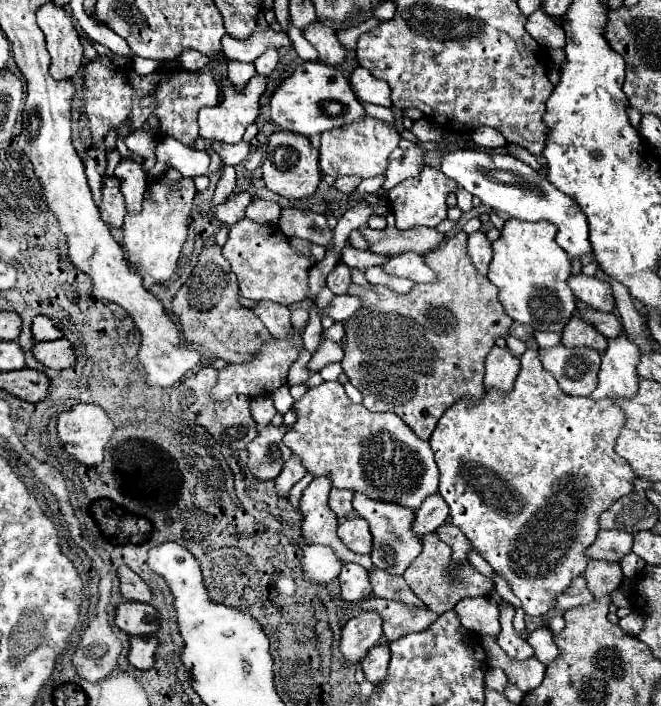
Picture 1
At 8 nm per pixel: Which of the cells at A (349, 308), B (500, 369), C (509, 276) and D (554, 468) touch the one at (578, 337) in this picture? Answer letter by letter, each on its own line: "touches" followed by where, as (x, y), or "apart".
A: apart
B: apart
C: touches (567, 323)
D: apart

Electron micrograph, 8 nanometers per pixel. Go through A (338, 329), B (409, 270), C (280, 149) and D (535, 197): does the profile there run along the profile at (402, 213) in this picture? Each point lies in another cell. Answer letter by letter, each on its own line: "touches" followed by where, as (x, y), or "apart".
A: apart
B: apart
C: apart
D: touches (448, 176)

